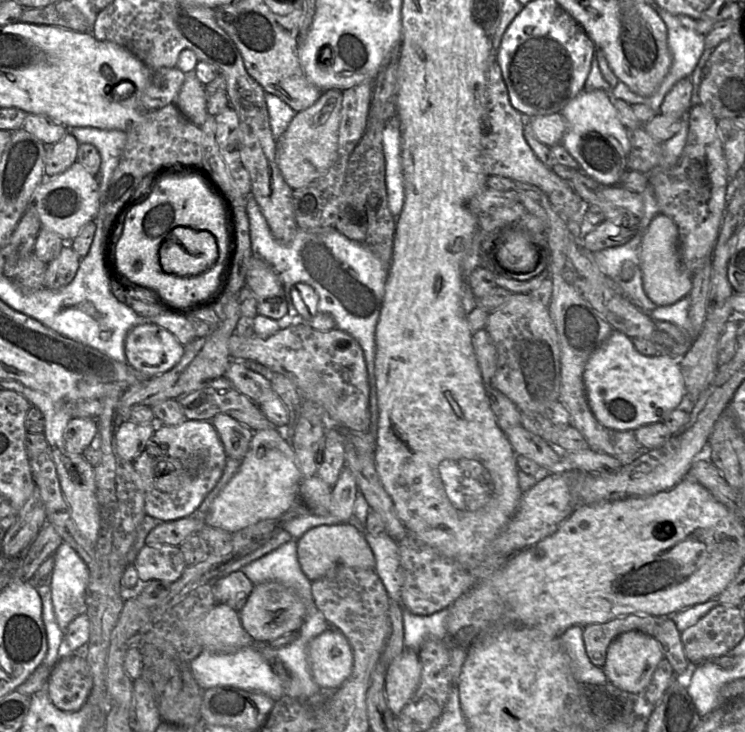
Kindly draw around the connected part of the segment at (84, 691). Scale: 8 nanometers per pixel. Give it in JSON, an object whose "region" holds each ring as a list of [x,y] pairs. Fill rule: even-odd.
{"region":[[[63,654],[52,668],[46,690],[52,704],[63,712],[77,712],[85,704],[92,688],[86,660],[75,654]]]}

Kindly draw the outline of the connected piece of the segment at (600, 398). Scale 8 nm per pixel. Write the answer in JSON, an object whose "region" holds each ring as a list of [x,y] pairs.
{"region":[[[614,330],[587,361],[583,380],[592,413],[600,423],[612,429],[634,431],[647,424],[662,422],[664,415],[676,408],[691,410],[691,403],[687,403],[679,358],[668,352],[645,356],[635,348],[632,338],[618,330]]]}

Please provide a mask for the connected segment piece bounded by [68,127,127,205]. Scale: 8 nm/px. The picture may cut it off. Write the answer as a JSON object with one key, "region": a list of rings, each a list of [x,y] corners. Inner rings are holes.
{"region":[[[75,127],[68,129],[68,132],[70,132],[80,144],[87,143],[94,145],[101,156],[100,172],[96,177],[99,182],[102,205],[103,193],[106,191],[113,172],[119,163],[120,157],[126,144],[127,133],[120,130],[104,130],[93,127]]]}

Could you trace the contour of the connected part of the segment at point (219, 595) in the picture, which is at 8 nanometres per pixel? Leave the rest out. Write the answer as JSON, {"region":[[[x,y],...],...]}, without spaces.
{"region":[[[240,569],[218,578],[213,585],[213,595],[217,603],[226,604],[239,612],[253,588],[254,584]]]}

